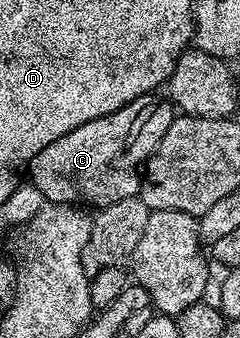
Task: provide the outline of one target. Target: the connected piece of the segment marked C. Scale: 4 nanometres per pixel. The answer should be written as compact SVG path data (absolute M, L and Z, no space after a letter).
M157 93L144 95L123 105L123 109L115 109L115 113L87 121L40 151L29 162L27 175L33 178L31 185L39 189L46 204L88 205L100 209L137 195L145 163L153 156L153 150L175 117L172 102L159 96Z

